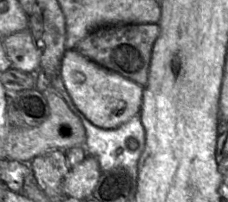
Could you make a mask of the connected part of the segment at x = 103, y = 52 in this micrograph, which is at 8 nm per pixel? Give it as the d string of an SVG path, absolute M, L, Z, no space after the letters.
M159 24L103 26L79 41L74 50L98 65L117 72L144 88L148 83L152 48L158 35Z

